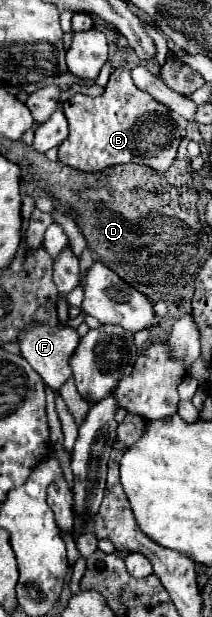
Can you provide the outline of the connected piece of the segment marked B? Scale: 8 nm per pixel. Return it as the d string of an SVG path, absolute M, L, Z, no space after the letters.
M124 67L114 69L100 97L78 93L66 101L64 115L68 119L70 133L58 147L58 159L72 169L102 171L118 163L134 161L156 171L166 171L180 145L180 135L168 115L168 107L140 91L132 81L130 71Z

